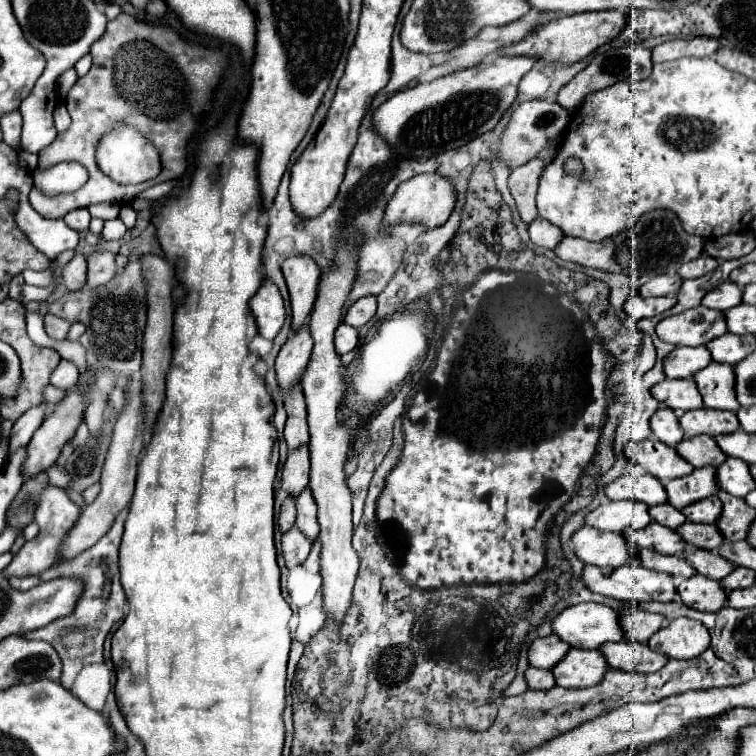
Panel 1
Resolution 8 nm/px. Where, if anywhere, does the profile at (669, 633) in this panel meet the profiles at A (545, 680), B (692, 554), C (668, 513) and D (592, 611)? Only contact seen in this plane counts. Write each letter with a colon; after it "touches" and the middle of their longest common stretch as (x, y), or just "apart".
A: apart
B: apart
C: apart
D: apart

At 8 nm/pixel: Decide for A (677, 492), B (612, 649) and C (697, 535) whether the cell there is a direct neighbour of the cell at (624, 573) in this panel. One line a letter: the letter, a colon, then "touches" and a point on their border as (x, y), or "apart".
A: apart
B: apart
C: apart

